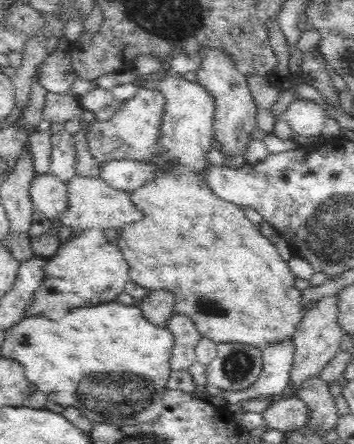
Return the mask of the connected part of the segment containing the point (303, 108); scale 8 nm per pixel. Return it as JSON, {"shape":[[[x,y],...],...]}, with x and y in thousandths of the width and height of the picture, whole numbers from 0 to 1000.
{"shape":[[[847,221],[828,225],[799,255],[799,270],[853,313],[907,306],[924,266],[924,250],[907,236]]]}

